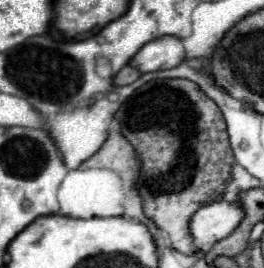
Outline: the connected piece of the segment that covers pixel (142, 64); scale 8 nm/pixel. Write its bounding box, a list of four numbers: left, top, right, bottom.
[132,36,186,72]

